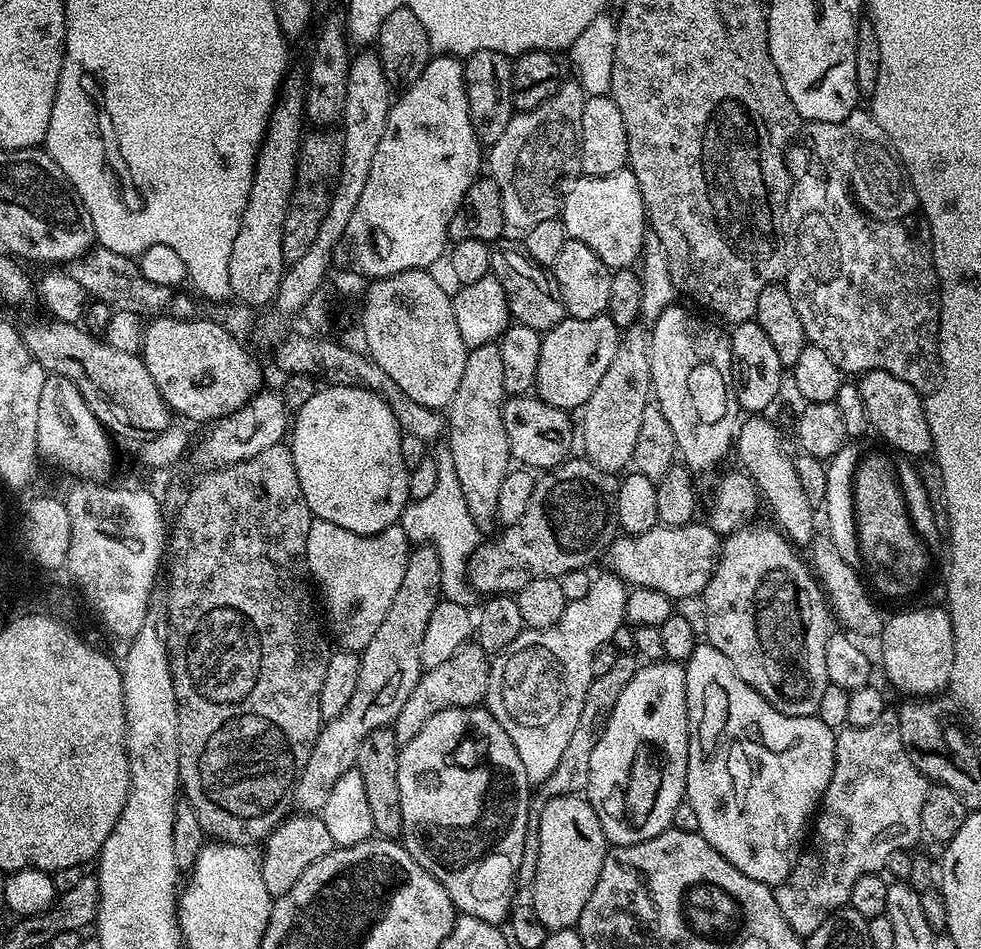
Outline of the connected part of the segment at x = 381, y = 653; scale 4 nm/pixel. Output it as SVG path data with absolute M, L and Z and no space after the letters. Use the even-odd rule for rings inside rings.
M403 576L398 586L398 594L394 594L394 602L390 602L390 610L386 610L382 626L378 626L374 638L370 638L370 646L366 646L363 652L359 653L358 686L354 686L354 694L350 697L350 702L346 702L346 710L342 710L342 714L338 714L321 727L314 742L314 750L310 750L310 759L298 778L294 793L295 807L300 807L297 809L301 813L323 813L326 798L330 798L330 790L334 790L334 782L338 782L342 774L356 767L358 748L362 745L363 739L372 731L389 727L392 721L398 718L398 710L402 710L406 698L410 698L410 690L414 690L414 686L420 681L422 634L426 634L426 622L430 622L430 614L441 599L442 589L436 576Z

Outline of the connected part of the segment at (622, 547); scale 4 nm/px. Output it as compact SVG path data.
M691 522L678 526L657 523L656 527L637 536L617 535L606 549L607 571L623 580L628 586L662 590L662 594L666 594L673 602L688 600L691 596L699 597L707 586L708 579L712 577L712 572L716 569L716 557L720 554L722 536L708 523L698 523Z

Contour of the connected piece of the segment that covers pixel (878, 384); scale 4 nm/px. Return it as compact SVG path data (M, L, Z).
M886 370L865 372L859 377L858 383L871 431L877 432L890 447L908 456L927 457L932 450L932 439L921 393L914 386L902 382L902 378L894 378L894 374Z

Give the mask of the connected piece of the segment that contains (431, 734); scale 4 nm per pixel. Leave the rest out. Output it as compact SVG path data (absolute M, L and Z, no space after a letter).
M487 707L442 710L399 749L397 764L404 849L446 889L457 913L503 925L514 904L512 891L520 863L526 860L522 842L530 803L526 770L518 750L514 750L514 742L510 742L510 734L498 726Z

